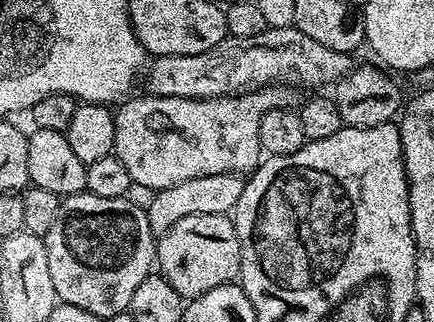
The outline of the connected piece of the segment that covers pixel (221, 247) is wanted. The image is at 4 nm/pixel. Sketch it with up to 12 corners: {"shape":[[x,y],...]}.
{"shape":[[193,214],[157,240],[157,272],[185,298],[230,285],[234,219]]}

